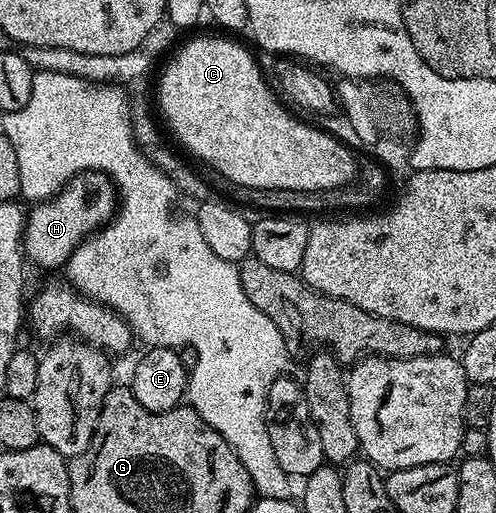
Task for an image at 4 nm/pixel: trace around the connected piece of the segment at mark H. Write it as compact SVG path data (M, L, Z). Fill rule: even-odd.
M85 171L75 175L55 195L34 204L33 211L28 212L24 224L24 256L45 269L66 266L83 240L115 217L118 203L110 176L102 171Z

